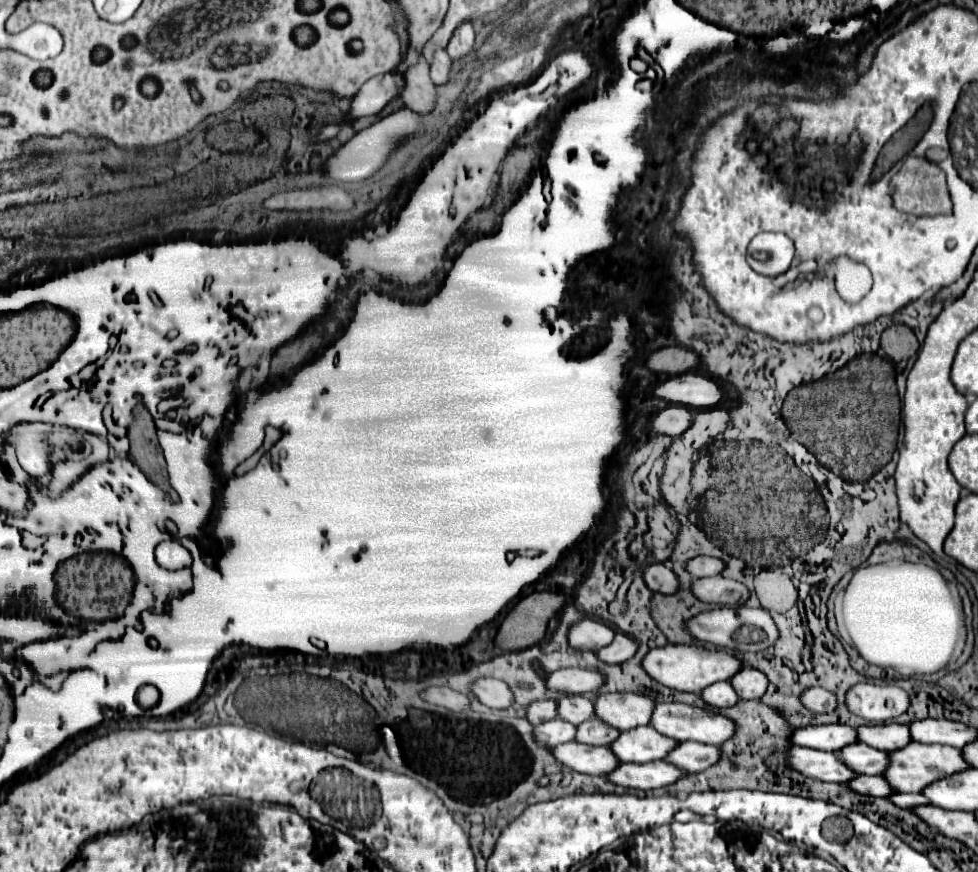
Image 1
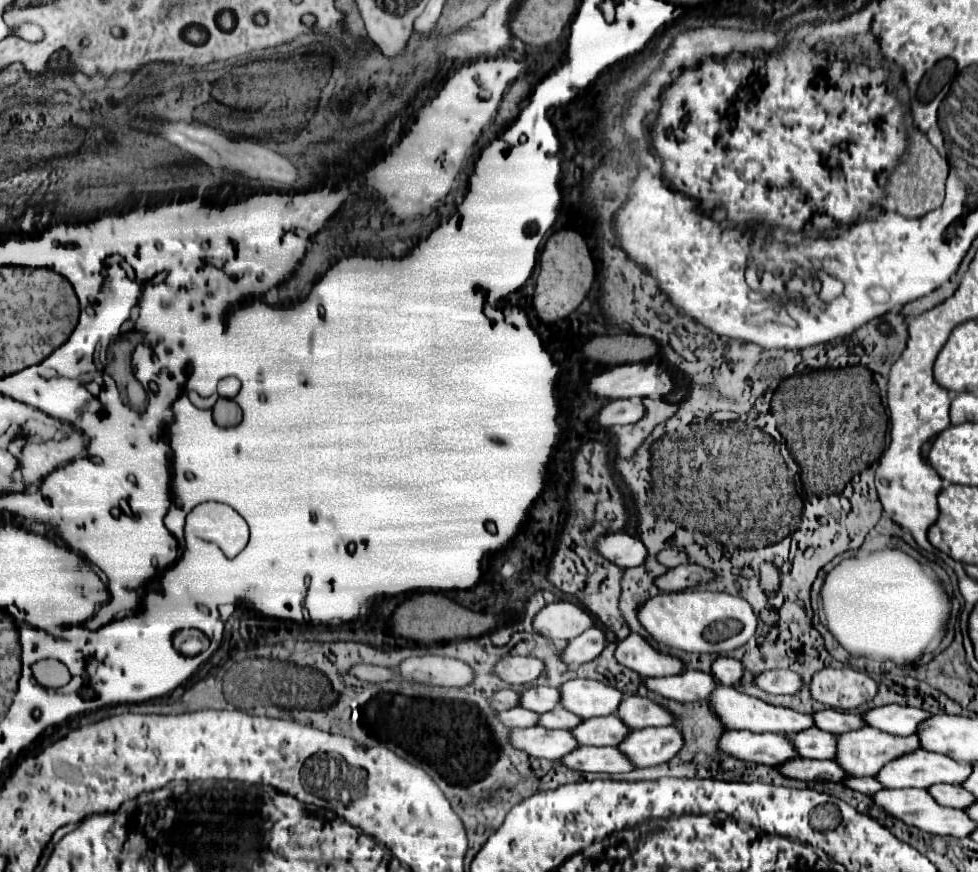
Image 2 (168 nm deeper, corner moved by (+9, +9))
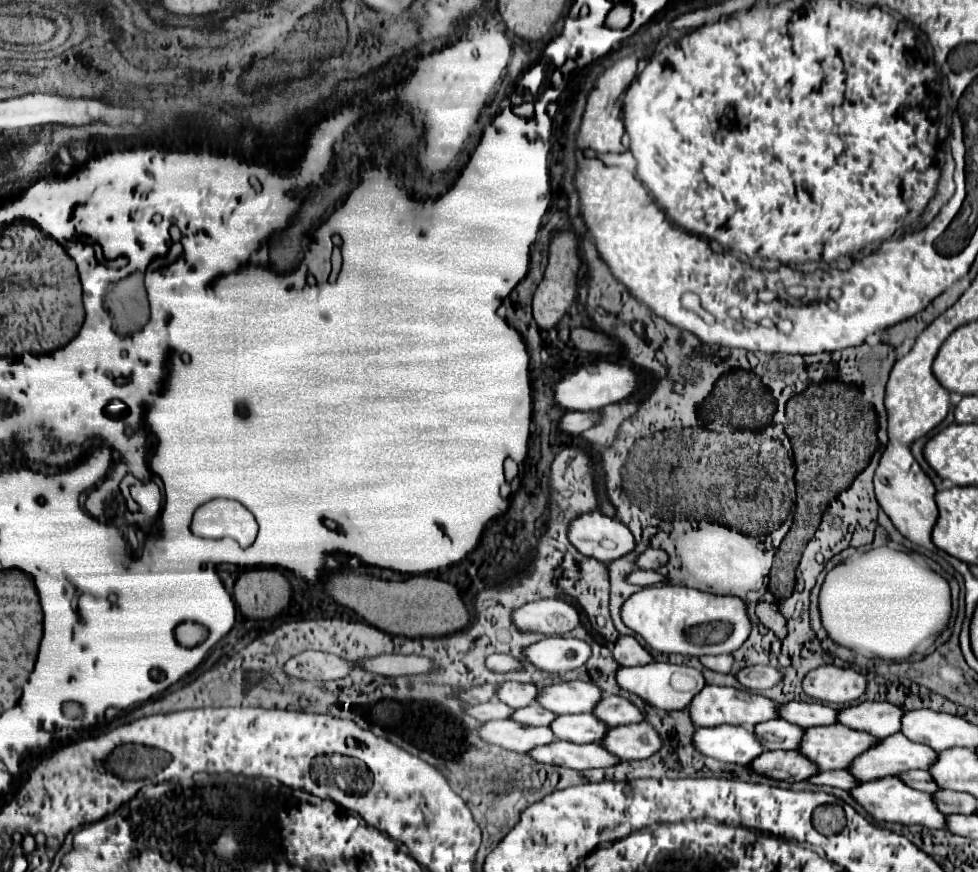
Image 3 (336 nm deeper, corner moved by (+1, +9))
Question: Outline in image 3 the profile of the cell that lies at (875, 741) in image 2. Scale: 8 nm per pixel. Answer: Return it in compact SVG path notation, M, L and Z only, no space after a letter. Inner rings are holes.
M842 724L804 728L798 752L818 766L818 770L848 768L850 760L876 744L878 738L868 732L858 732Z

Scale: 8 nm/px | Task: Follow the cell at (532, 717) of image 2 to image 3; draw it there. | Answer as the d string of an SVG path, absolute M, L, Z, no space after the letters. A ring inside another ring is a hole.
M488 700L488 702L480 702L480 704L468 704L466 712L484 722L484 720L500 720L500 718L508 718L510 716L510 706L502 704L500 700Z

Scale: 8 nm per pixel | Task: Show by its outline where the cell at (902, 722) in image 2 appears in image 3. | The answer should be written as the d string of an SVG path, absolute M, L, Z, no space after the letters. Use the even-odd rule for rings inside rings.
M860 702L838 710L836 720L848 728L886 738L898 732L902 710L890 702Z

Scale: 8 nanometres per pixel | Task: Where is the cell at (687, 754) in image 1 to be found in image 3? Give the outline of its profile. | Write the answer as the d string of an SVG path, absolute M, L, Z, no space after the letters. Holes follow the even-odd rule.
M638 722L610 728L600 744L620 760L642 760L658 752L662 738L658 738L658 732L650 724Z

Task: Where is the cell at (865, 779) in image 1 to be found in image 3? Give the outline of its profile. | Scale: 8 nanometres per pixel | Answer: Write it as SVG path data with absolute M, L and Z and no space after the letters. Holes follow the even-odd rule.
M796 750L762 752L762 756L756 756L750 762L750 768L756 774L784 782L802 782L808 780L814 772L818 772L818 768L814 768L810 760L804 760L804 756Z

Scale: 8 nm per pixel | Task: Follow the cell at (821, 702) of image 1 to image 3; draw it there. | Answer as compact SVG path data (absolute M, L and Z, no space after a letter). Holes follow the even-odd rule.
M748 666L736 670L734 678L748 690L764 690L778 684L782 674L772 666Z

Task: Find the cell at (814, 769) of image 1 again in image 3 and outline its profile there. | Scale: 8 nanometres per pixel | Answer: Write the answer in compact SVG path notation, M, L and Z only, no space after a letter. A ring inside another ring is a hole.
M742 726L696 728L692 734L692 744L704 756L734 764L750 764L754 756L760 756L764 752L754 732Z

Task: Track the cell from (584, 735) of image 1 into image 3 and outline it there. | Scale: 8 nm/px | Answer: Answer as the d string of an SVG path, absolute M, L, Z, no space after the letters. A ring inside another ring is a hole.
M530 704L524 708L516 708L510 718L520 722L520 724L530 724L530 726L548 726L550 720L554 720L554 712L546 712L542 708L538 708L538 704Z

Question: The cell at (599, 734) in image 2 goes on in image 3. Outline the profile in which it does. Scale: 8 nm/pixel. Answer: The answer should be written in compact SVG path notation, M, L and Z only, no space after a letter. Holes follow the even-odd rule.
M566 714L556 716L550 724L552 734L558 740L586 744L586 742L600 742L602 734L606 734L606 724L598 724L592 714Z

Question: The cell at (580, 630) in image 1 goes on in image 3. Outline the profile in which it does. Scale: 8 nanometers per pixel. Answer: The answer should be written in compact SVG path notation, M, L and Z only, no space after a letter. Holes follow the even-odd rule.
M546 598L516 608L512 612L512 624L522 632L560 636L576 628L580 624L580 616L570 604L558 598Z

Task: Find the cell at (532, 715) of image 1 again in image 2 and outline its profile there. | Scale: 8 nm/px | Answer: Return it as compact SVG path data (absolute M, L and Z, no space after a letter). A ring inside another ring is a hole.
M498 690L492 696L492 704L496 710L508 710L520 706L520 692L516 690Z

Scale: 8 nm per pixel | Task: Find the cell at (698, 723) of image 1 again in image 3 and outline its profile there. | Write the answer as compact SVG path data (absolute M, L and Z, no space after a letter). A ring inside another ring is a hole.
M622 696L600 698L600 702L594 706L592 714L610 728L616 728L622 724L636 724L636 722L644 720L642 712Z

